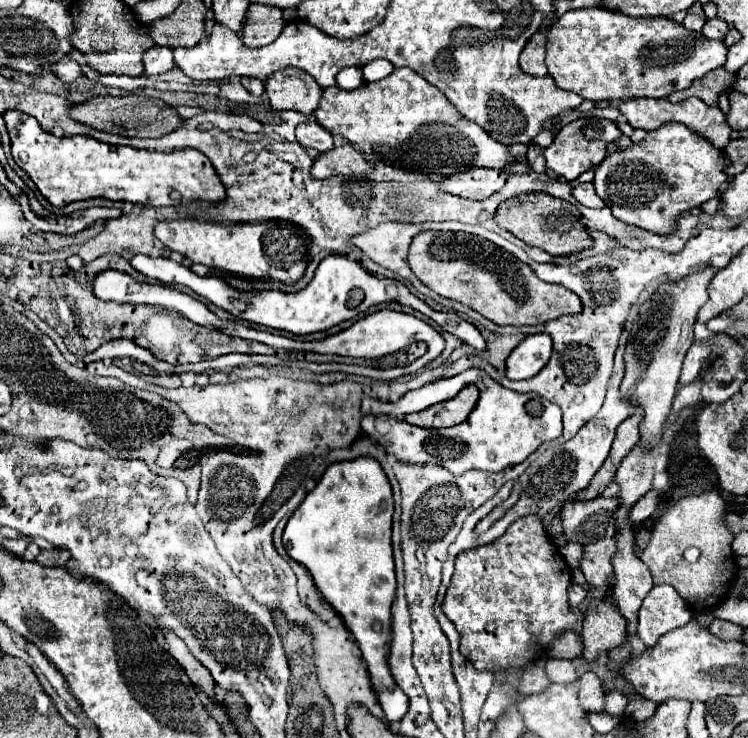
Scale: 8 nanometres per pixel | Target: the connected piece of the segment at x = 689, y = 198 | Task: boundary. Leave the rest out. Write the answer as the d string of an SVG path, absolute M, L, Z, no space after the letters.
M668 122L668 126L652 130L646 140L608 154L596 168L594 186L618 220L648 232L668 234L682 212L702 206L718 194L720 186L728 180L724 168L720 150L684 128L684 124Z

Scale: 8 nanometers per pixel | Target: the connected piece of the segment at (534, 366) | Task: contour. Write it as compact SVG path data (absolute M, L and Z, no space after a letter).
M532 334L512 350L506 362L506 376L510 380L526 380L536 376L552 354L552 338L548 334Z

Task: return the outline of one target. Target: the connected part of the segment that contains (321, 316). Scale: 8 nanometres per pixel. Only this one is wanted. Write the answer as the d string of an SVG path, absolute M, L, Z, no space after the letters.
M326 256L316 268L312 282L304 290L296 294L266 290L250 296L248 304L254 304L254 322L260 326L292 334L312 334L352 320L358 314L366 312L370 306L390 302L390 286L392 280L380 280L372 276L356 260L348 260L346 256Z

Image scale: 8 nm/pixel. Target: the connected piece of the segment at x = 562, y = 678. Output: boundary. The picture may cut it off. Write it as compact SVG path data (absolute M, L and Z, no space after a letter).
M548 658L546 674L548 674L550 682L574 682L576 680L576 670L570 660Z

